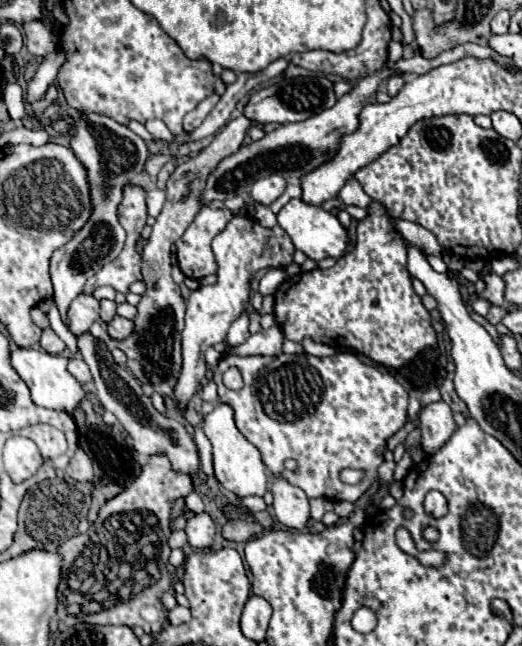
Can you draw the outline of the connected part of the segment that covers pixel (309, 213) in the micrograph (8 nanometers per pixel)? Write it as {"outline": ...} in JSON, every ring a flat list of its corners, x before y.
{"outline":[[293,198,281,208,281,212,277,214,277,220,279,220,279,226,291,236,295,248,305,252,311,260,323,260,327,256,339,260,341,256,347,254,347,246,351,242,347,228,341,226,341,222,323,208,309,206,305,202,301,202,299,198]]}

